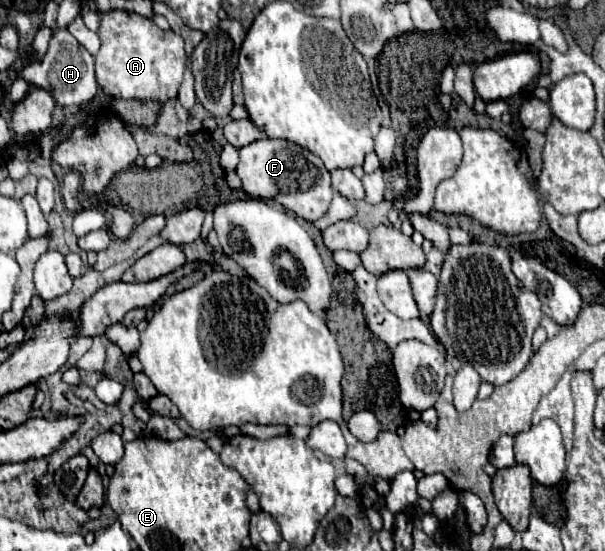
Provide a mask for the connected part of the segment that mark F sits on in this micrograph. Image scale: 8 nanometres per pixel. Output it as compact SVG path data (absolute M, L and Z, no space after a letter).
M259 139L259 141L251 143L249 147L241 147L239 157L241 157L241 161L237 165L237 175L241 177L241 183L243 183L243 189L247 195L257 197L257 199L275 199L285 209L293 211L295 215L303 217L309 223L321 219L327 213L327 209L331 205L331 197L333 197L331 177L329 177L329 171L325 169L325 165L321 163L321 159L317 155L313 155L311 151L307 151L295 143L289 143L289 141L281 141L281 139Z

